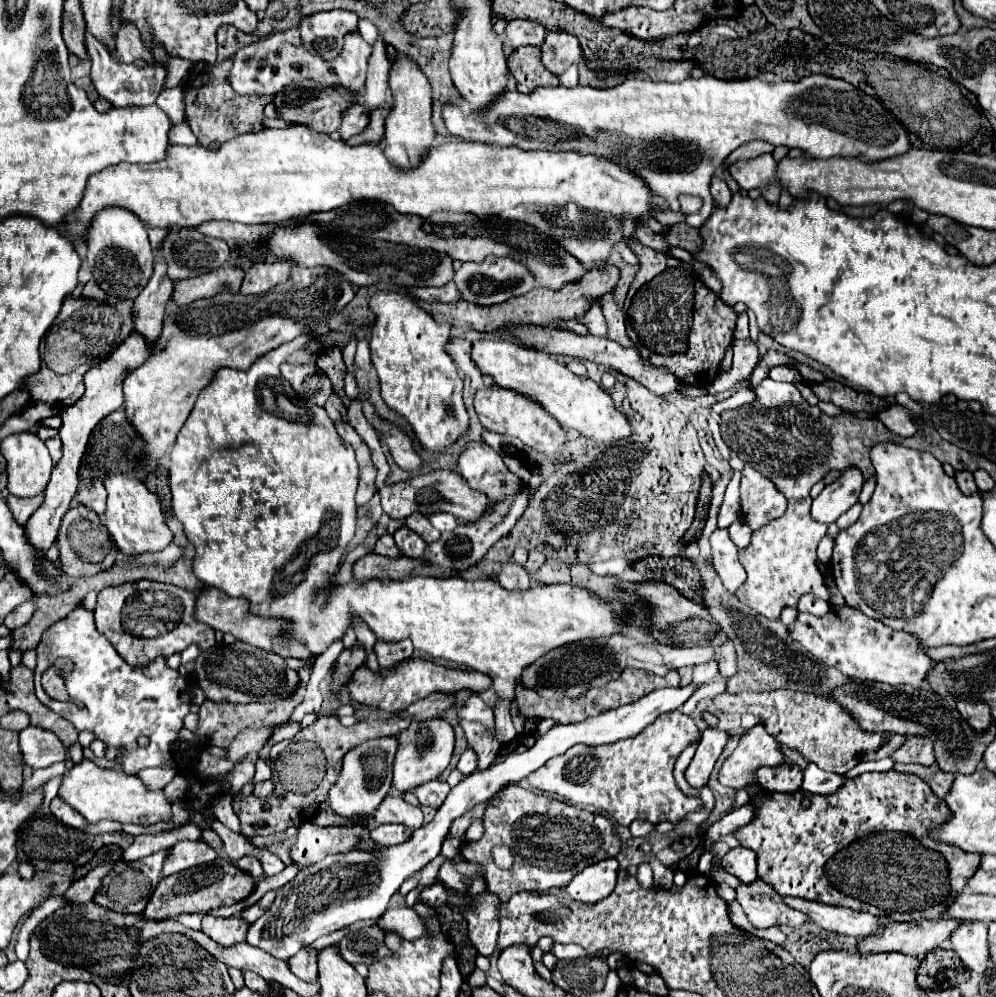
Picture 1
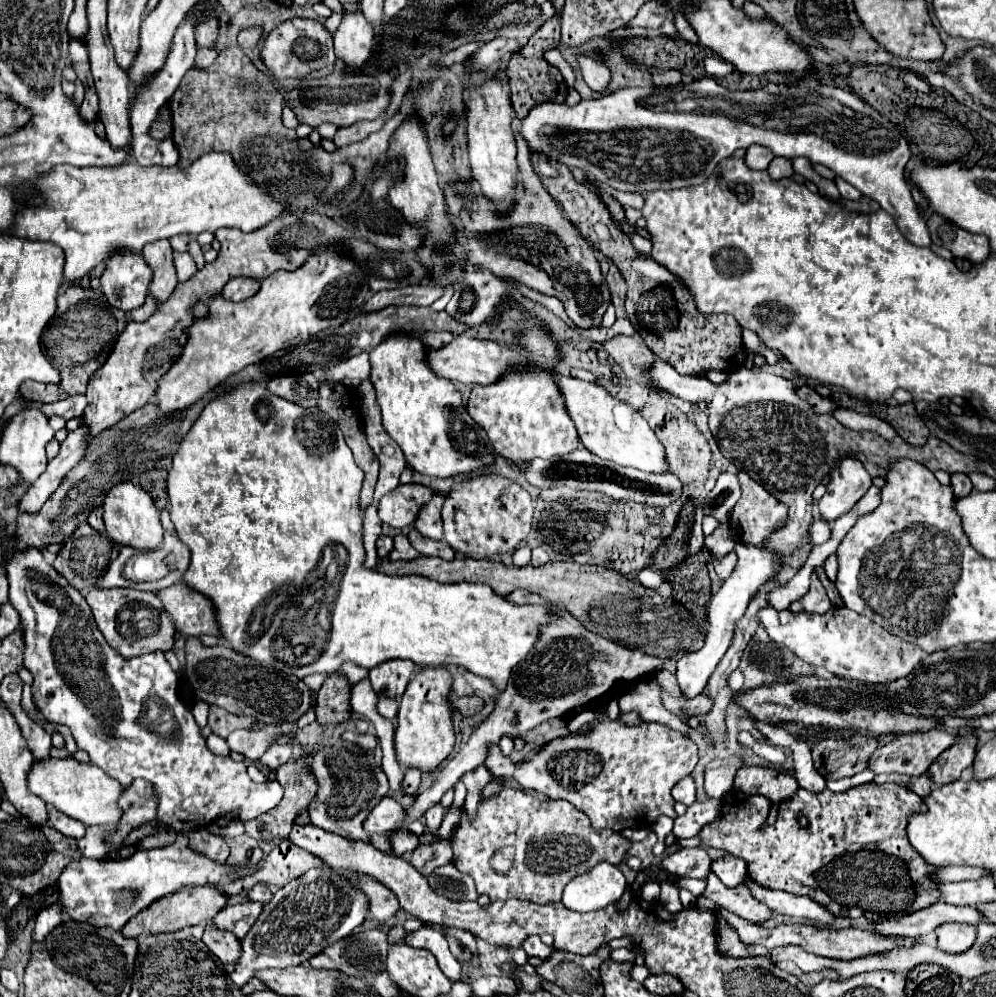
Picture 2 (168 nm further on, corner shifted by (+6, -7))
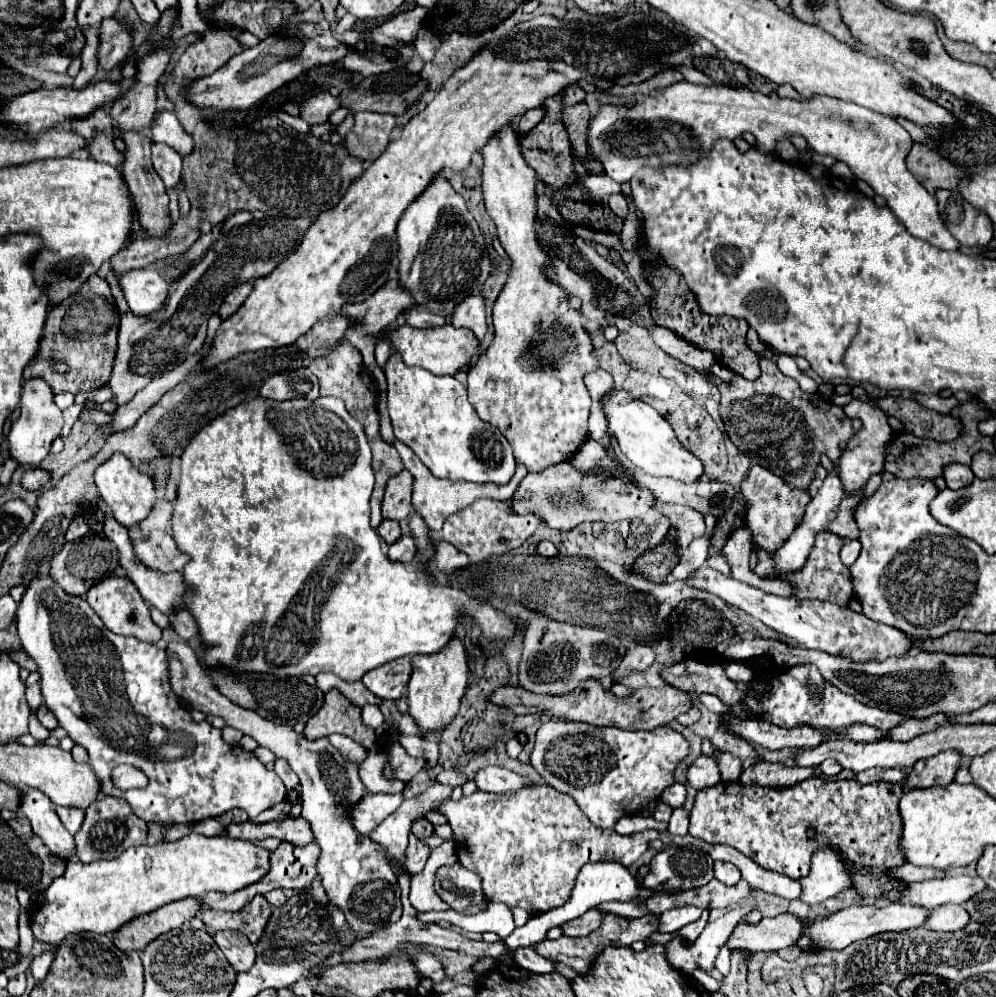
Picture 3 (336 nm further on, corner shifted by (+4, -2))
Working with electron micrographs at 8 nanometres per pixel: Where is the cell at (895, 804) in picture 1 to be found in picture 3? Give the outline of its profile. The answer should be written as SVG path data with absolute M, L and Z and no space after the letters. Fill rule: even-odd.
M812 776L812 778L804 780L804 782L798 782L798 784L790 786L790 788L782 788L782 790L776 790L776 788L762 788L762 786L744 786L744 784L740 784L740 782L718 782L718 784L712 786L710 790L700 790L700 792L696 794L696 802L694 802L694 808L692 808L692 812L690 812L692 822L690 822L690 830L688 830L688 832L690 832L694 838L700 838L700 840L704 840L704 842L708 842L708 844L726 844L726 846L732 846L732 848L740 850L744 856L752 858L752 860L754 860L756 864L760 864L762 868L772 870L772 872L778 872L778 874L784 874L784 876L794 878L794 880L800 880L800 878L804 878L804 876L810 874L810 858L812 858L812 854L814 854L816 850L820 850L820 848L834 848L834 850L840 850L844 862L848 862L848 866L854 866L854 870L856 870L856 864L858 864L858 868L860 868L860 860L862 860L862 866L868 870L868 876L870 876L870 878L892 878L892 876L890 876L890 870L892 870L892 868L898 868L898 866L902 866L902 864L906 862L904 852L900 850L902 816L900 816L900 810L898 810L898 802L900 802L900 796L902 796L902 794L904 794L904 792L902 792L902 786L900 786L900 784L892 784L892 782L860 784L860 782L856 782L856 780L822 780L822 778L816 778L816 776ZM808 826L814 826L814 828L816 828L814 840L810 840L810 838L806 836L806 828L808 828Z

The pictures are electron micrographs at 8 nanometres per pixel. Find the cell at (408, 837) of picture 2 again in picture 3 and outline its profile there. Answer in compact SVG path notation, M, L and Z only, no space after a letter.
M420 818L420 820L416 820L414 824L412 824L412 834L416 836L416 838L428 838L430 834L432 834L434 830L432 830L432 824L426 820L426 818Z

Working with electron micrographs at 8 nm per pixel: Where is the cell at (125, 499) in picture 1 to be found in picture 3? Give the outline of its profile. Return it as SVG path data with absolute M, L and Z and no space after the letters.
M114 454L110 460L106 460L102 466L98 466L96 474L94 474L94 482L98 486L100 498L108 504L108 508L112 510L112 516L116 518L118 524L132 528L134 524L140 524L144 518L148 518L148 514L152 512L152 506L156 502L152 478L148 474L138 472L122 454Z

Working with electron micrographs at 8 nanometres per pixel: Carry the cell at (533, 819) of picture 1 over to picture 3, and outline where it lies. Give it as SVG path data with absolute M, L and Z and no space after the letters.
M526 786L522 790L504 792L504 794L474 792L472 796L462 798L460 802L454 800L446 802L440 808L440 812L444 812L448 824L454 830L458 862L482 878L484 896L490 902L502 902L508 908L518 906L528 912L548 912L556 906L562 906L570 896L576 874L588 862L616 860L622 866L630 866L648 850L648 844L652 840L660 839L664 846L672 843L665 833L656 830L620 836L614 830L596 828L588 820L588 816L580 810L580 806L572 798L568 798L568 794L552 790L550 786Z

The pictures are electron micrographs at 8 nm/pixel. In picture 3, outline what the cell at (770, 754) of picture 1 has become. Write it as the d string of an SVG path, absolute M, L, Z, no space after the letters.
M700 756L690 768L688 768L688 780L696 790L706 790L720 782L720 770L714 758Z

